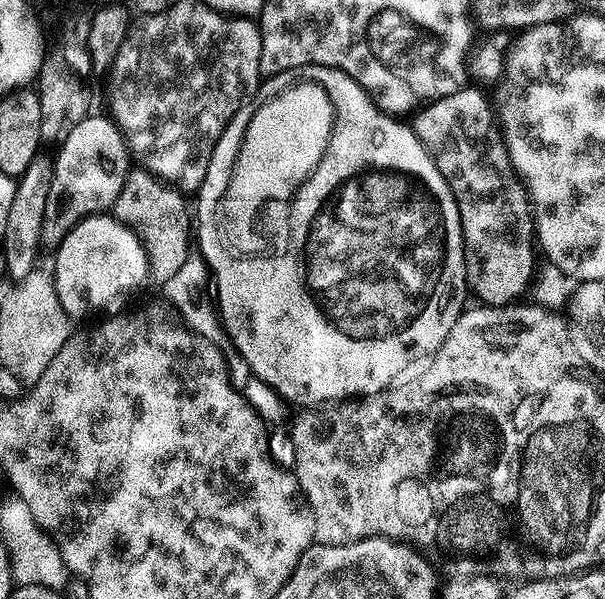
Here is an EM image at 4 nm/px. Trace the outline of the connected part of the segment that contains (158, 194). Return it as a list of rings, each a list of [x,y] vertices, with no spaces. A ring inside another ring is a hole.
[[[133,169],[130,170],[129,176],[123,181],[123,189],[119,189],[119,197],[112,205],[111,211],[115,218],[120,221],[120,223],[125,223],[139,237],[139,241],[143,245],[145,256],[149,262],[149,274],[154,280],[161,279],[160,281],[168,281],[171,277],[175,277],[175,273],[179,273],[179,269],[183,269],[183,261],[187,261],[187,257],[191,254],[191,207],[190,204],[189,207],[185,204],[184,198],[186,199],[186,196],[182,194],[178,188],[158,179],[157,176],[151,174],[151,172],[144,169]]]

